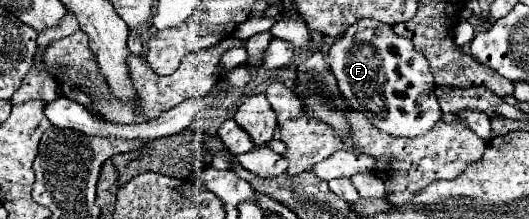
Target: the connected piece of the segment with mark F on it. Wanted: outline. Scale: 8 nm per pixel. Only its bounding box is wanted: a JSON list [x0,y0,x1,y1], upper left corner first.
[327,19,439,137]

